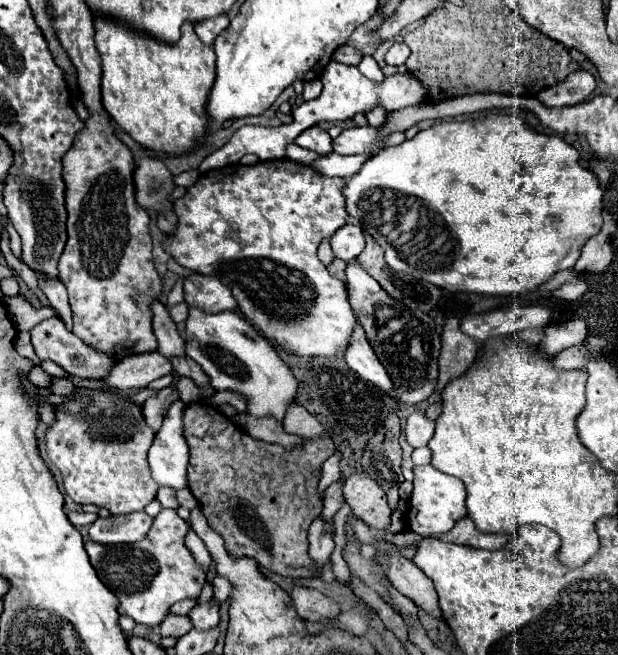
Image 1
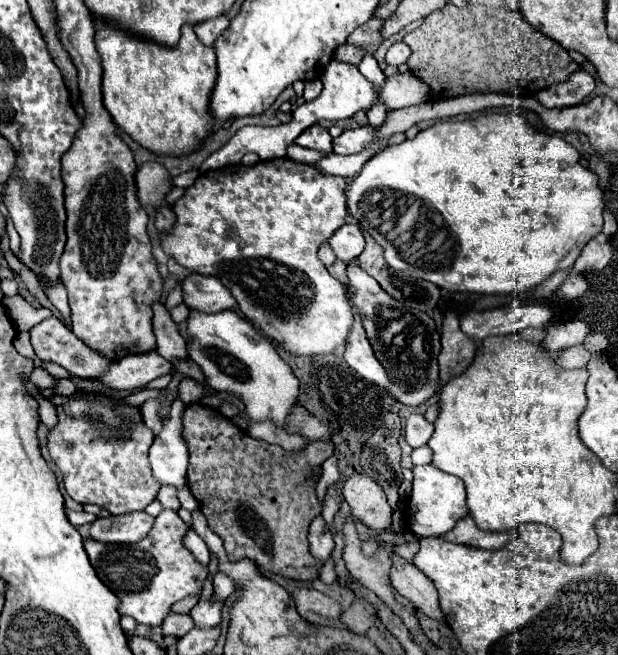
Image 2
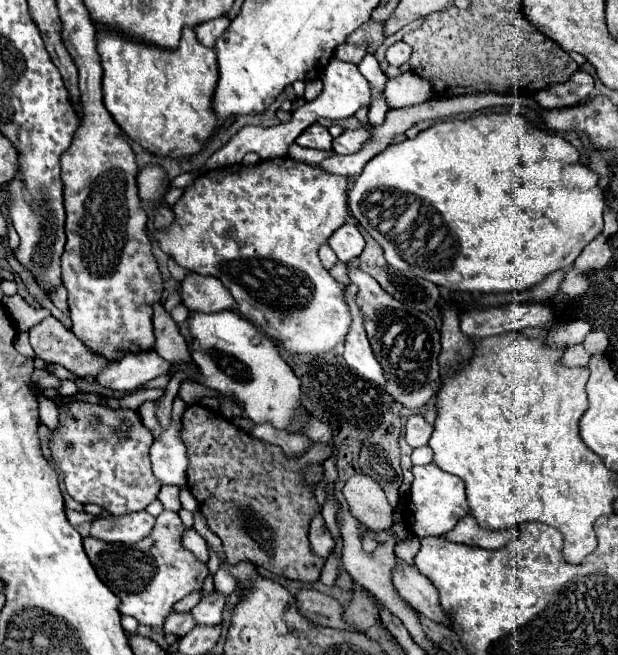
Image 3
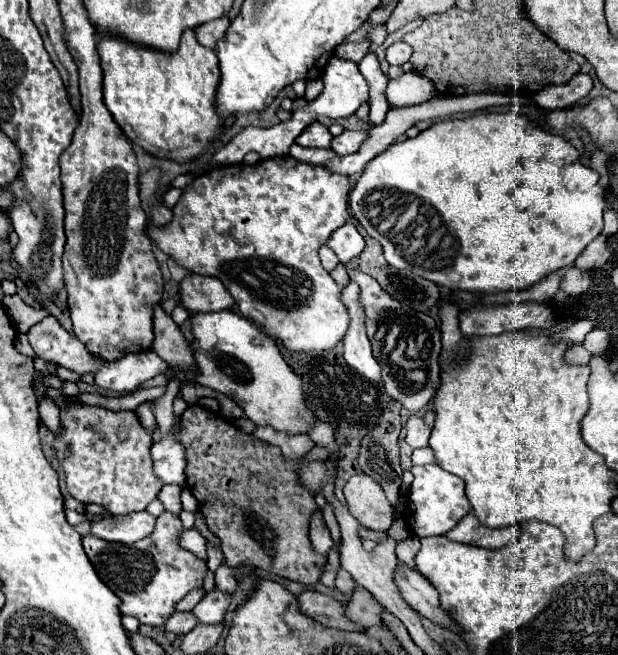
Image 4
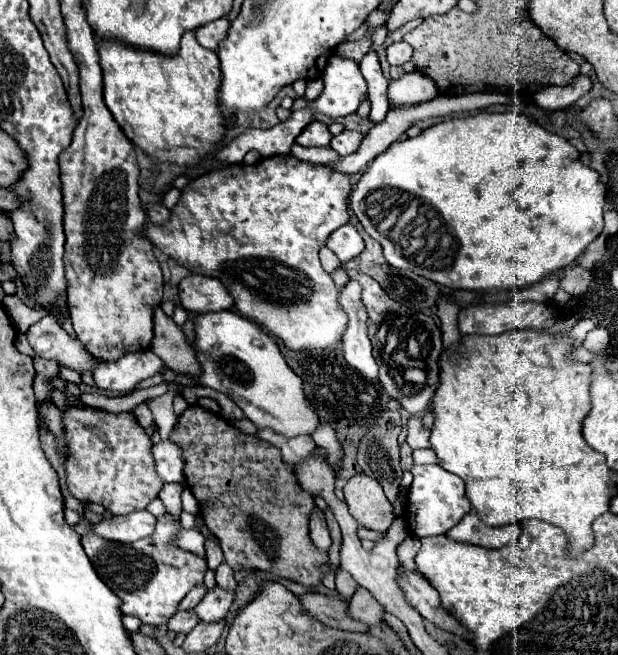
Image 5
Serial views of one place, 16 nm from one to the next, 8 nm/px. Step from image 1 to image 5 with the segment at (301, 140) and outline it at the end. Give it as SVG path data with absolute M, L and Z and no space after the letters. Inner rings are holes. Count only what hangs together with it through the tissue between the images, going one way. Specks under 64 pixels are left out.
M314 120L308 128L304 128L304 132L296 138L296 144L300 146L318 146L318 148L328 148L330 146L330 140L332 140L332 134L328 132L328 128Z

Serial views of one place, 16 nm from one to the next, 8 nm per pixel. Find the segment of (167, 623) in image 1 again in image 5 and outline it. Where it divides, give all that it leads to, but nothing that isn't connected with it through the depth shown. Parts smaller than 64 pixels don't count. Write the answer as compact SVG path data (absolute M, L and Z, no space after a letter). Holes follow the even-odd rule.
M188 610L188 612L176 612L176 614L168 620L166 626L168 626L168 630L174 632L174 634L180 634L180 632L188 634L196 624L198 624L196 614L194 614L192 610Z

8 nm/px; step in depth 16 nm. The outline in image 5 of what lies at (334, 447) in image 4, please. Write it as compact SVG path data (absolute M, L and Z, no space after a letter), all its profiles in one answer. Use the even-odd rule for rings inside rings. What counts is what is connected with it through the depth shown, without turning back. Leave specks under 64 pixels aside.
M318 424L318 428L310 434L312 440L318 444L318 446L324 446L326 452L328 452L328 462L338 470L340 468L340 460L342 460L342 450L340 450L340 444L336 440L336 432L330 424Z

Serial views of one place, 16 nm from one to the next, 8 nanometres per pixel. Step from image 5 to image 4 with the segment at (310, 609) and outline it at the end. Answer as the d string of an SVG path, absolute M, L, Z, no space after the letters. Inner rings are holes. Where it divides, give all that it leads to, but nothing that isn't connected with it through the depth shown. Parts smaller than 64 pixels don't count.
M304 590L298 596L298 606L304 616L310 616L318 624L330 626L330 628L340 628L340 630L356 630L356 624L348 622L344 618L344 606L316 590Z

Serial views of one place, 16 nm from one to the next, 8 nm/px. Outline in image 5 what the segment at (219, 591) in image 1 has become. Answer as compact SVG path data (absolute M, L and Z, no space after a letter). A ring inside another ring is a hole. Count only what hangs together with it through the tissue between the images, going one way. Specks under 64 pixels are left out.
M222 562L218 566L218 570L216 570L216 586L222 588L222 590L238 588L238 582L234 580L234 572L232 572L232 568L226 562Z

